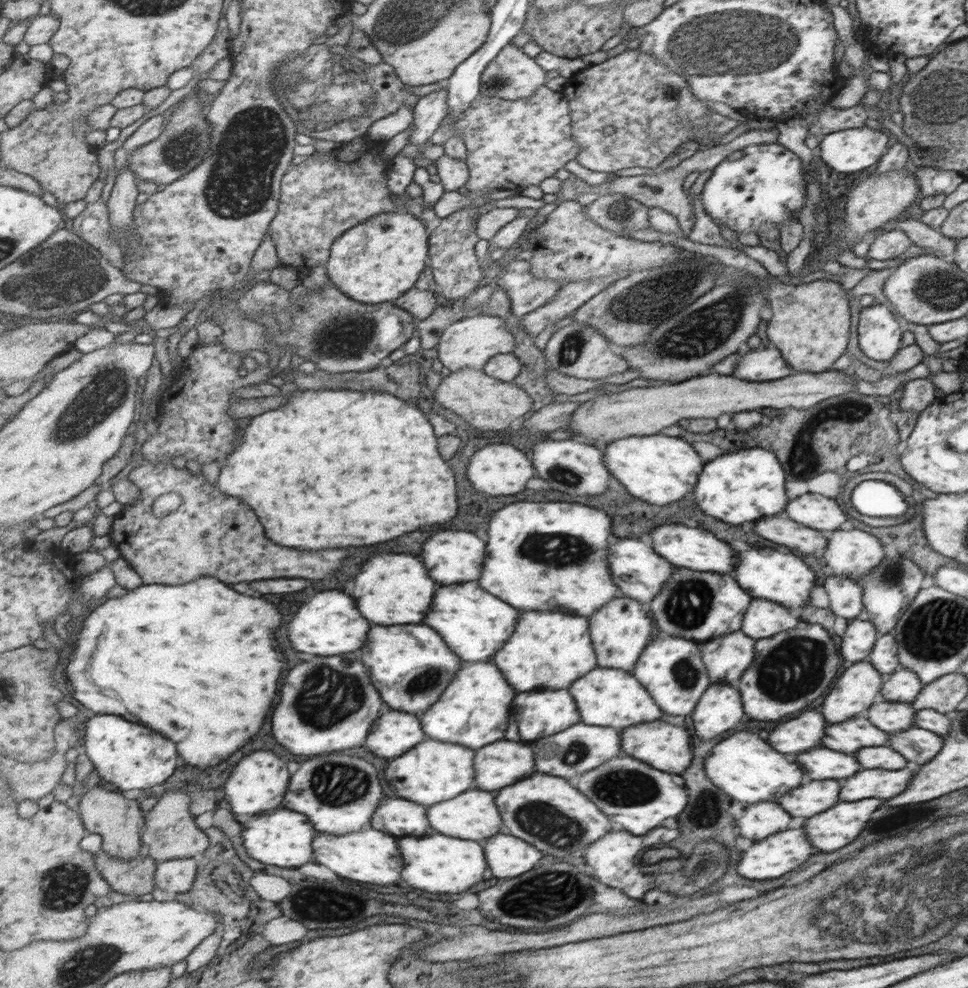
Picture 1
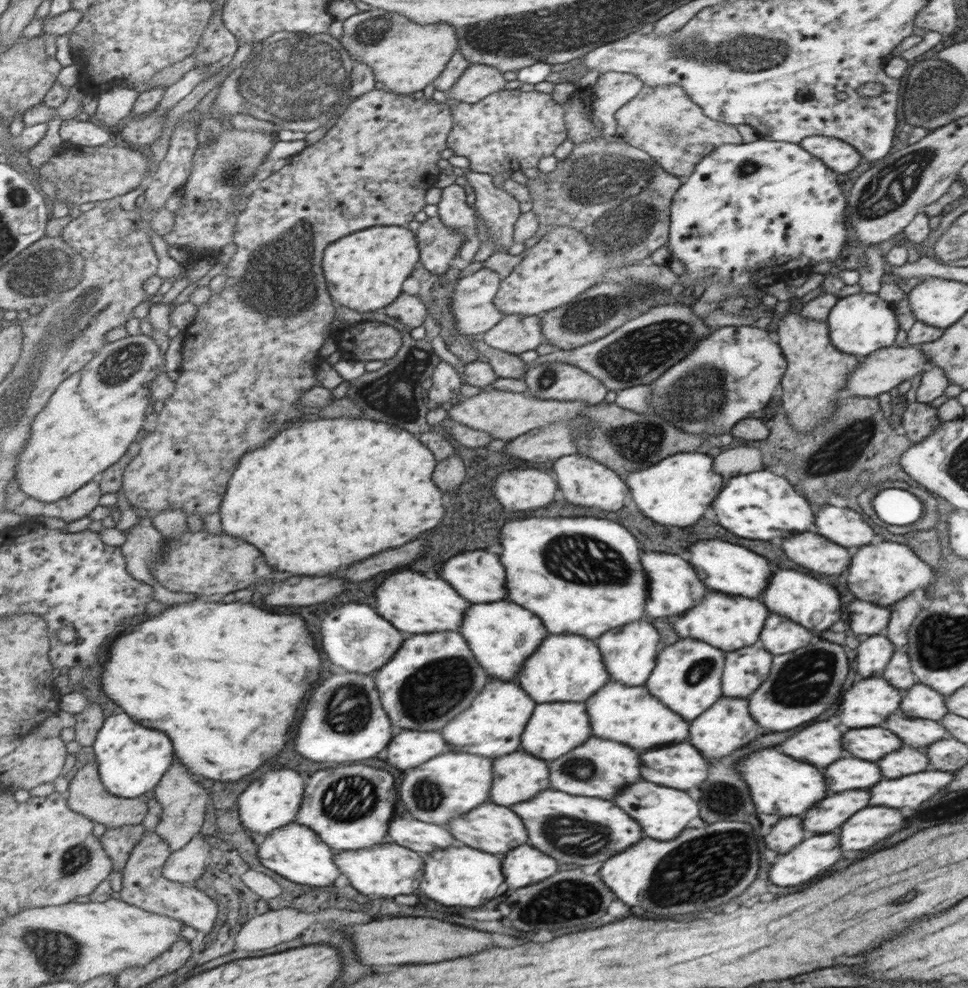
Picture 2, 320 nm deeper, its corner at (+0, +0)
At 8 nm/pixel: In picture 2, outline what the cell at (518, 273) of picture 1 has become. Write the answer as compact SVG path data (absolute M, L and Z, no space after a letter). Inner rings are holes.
M481 268L472 275L459 279L452 292L452 312L456 320L456 328L461 334L483 335L490 331L496 324L499 324L507 314L501 312L494 303L495 297L501 288L501 276L493 270Z

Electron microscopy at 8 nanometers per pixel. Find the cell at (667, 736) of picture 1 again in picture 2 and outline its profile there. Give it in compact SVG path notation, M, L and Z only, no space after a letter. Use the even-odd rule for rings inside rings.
M675 744L667 748L655 748L641 754L643 756L643 780L651 780L653 784L667 784L667 788L679 788L679 790L691 790L695 786L705 782L709 770L705 760L699 756L699 752L691 744Z

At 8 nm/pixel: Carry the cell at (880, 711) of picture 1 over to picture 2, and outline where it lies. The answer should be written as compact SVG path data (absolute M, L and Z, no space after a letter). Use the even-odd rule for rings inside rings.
M891 716L891 720L887 720L885 726L887 726L887 730L895 732L895 736L899 736L903 740L903 744L907 744L911 748L927 748L931 742L949 738L945 728L933 720Z

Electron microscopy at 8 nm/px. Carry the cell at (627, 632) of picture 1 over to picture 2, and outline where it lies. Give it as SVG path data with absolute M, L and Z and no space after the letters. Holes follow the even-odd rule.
M631 622L631 624L613 628L611 632L604 632L596 639L595 644L601 651L602 660L605 662L611 681L619 681L621 684L631 686L646 684L651 671L654 670L657 644L659 644L659 634L655 632L655 628L651 624Z

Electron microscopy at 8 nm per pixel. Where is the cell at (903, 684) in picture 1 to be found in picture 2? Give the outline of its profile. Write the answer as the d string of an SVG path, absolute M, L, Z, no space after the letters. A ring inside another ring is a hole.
M916 682L907 690L900 690L900 692L903 696L905 716L939 720L947 713L945 697L929 685Z

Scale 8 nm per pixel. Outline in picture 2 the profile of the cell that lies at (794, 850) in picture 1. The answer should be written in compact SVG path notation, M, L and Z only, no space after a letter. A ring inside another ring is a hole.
M819 834L803 840L799 848L793 848L791 852L776 857L775 864L769 868L769 880L775 886L797 886L807 880L813 880L815 874L825 874L837 860L841 858L839 850L839 838L835 834Z

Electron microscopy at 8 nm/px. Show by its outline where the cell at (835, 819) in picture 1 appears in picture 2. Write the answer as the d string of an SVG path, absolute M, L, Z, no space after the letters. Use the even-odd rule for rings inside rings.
M863 808L839 828L839 840L843 840L843 850L867 850L879 840L895 834L903 828L905 818L895 808Z

